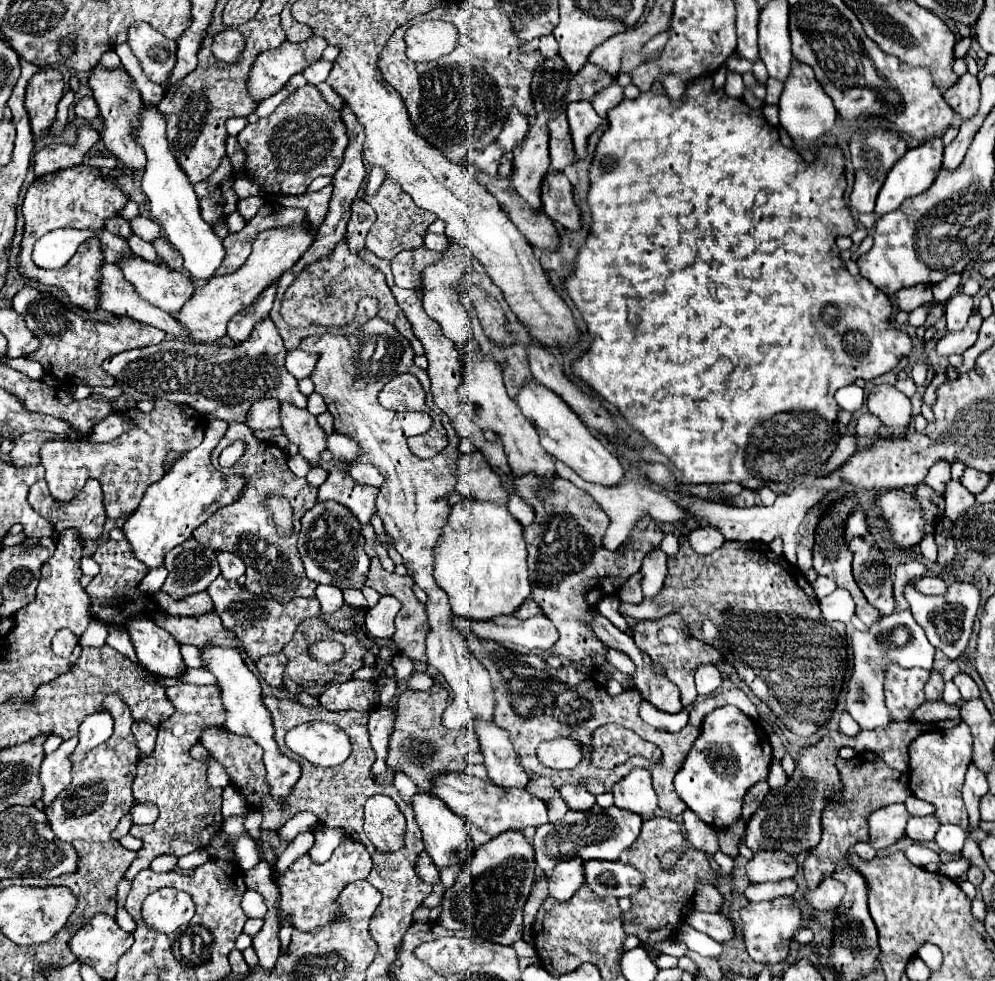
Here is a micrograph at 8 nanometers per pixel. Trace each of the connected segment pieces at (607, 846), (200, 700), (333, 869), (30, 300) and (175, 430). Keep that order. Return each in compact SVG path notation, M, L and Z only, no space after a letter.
M599 805L587 809L587 811L567 811L567 815L559 821L553 823L553 829L547 833L547 825L537 827L535 833L535 841L533 841L533 849L535 849L535 863L549 873L557 861L569 859L569 857L581 857L581 859L599 859L599 861L619 861L619 855L631 847L631 843L639 837L641 831L641 815L631 813L631 811L623 811L619 807L609 807L609 809L601 809Z
M177 683L173 687L167 687L165 691L167 699L175 705L175 713L163 721L163 727L159 727L157 733L157 743L155 749L149 757L145 757L139 765L137 765L137 775L133 779L133 797L137 803L155 803L159 807L159 817L155 823L151 825L133 825L129 835L137 837L143 841L143 847L137 851L137 859L131 863L131 867L125 873L125 879L133 879L141 869L147 869L149 863L153 861L153 857L161 855L161 853L173 853L177 857L187 855L195 849L203 849L209 843L209 837L221 831L221 789L213 789L207 785L207 777L205 777L205 763L201 761L193 761L189 757L189 747L195 745L199 741L199 733L203 727L223 727L225 723L225 711L221 705L221 691L217 685L185 685L185 683Z
M345 839L337 853L331 855L331 859L323 865L313 865L309 855L299 857L283 877L279 877L279 893L281 893L281 917L291 915L293 927L299 931L313 931L327 921L337 917L337 907L333 905L337 895L343 887L347 887L351 881L365 879L371 871L371 857L367 849L359 841Z
M27 285L15 293L15 297L11 299L11 309L23 317L29 317L29 331L39 339L39 349L35 349L27 357L33 361L39 361L43 365L45 373L53 373L53 377L61 385L111 387L115 383L115 379L109 377L101 369L101 363L107 357L129 351L129 349L149 347L153 343L163 341L163 337L165 337L165 331L143 325L131 317L121 317L121 319L113 317L113 321L107 321L107 323L85 319L85 317L69 311L51 293L39 291L31 285Z
M163 399L155 401L155 409L151 413L141 413L139 409L131 409L131 417L135 419L135 429L123 433L111 443L101 445L101 443L89 443L87 439L81 441L47 439L41 445L39 459L41 465L45 467L45 481L55 501L67 503L67 499L79 495L85 481L93 477L101 483L107 517L111 519L125 517L137 509L145 489L163 477L165 453L191 451L203 441L205 425L207 425L207 419L199 415L195 409Z

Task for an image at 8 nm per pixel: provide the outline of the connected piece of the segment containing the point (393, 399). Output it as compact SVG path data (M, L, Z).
M411 373L393 377L379 393L379 403L391 411L429 411L423 387Z

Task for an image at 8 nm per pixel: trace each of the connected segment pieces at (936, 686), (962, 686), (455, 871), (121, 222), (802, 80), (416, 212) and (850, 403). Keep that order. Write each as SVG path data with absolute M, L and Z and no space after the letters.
M931 671L931 677L925 685L925 699L927 701L941 701L941 693L943 693L943 677L937 671Z
M959 671L959 673L955 675L953 683L959 687L959 691L961 691L963 699L973 699L973 697L979 697L979 687L977 687L977 683L975 683L975 681L973 681L967 673Z
M453 863L451 867L443 867L443 869L439 869L439 873L441 873L441 883L443 883L445 889L451 887L451 883L455 881L455 875L459 875L461 869L463 869L463 865L459 865L459 863Z
M111 217L111 219L107 219L105 229L111 231L111 233L115 233L115 235L121 235L121 237L125 237L125 239L127 239L129 235L133 235L133 233L131 233L131 227L129 227L129 221L125 221L123 217Z
M793 61L791 75L789 75L785 89L781 93L781 99L779 99L779 119L781 119L781 127L791 135L795 149L799 153L813 149L819 143L819 139L825 133L829 133L829 129L833 127L833 123L837 119L837 111L835 111L831 99L827 99L825 91L819 87L819 81L815 79L809 65Z
M385 179L381 189L377 191L377 195L375 197L367 197L365 201L369 201L369 205L377 213L377 219L375 219L373 227L367 233L365 247L371 249L377 257L383 257L383 259L393 259L399 251L421 247L427 227L437 219L433 213L417 209L413 199L405 191L401 191L399 183L393 183L391 179Z
M847 385L847 387L841 387L837 393L835 393L835 401L837 405L843 409L843 411L857 411L861 409L863 401L865 401L865 393L861 387L857 385Z

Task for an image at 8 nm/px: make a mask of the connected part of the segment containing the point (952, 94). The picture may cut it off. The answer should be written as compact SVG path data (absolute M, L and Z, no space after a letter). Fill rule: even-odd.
M969 71L943 93L945 101L963 117L971 117L979 107L979 81Z

